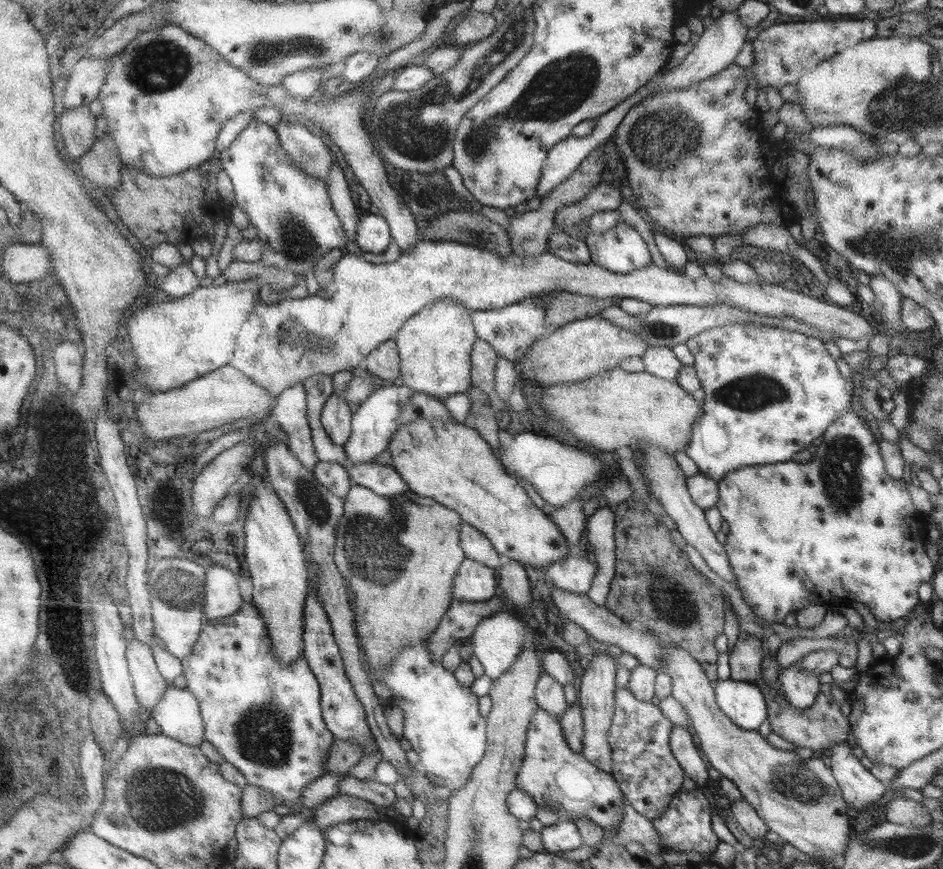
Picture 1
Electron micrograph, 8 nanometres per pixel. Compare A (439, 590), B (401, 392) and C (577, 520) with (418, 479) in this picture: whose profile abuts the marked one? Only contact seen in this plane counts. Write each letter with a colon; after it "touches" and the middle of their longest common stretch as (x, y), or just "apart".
A: touches (436, 502)
B: touches (416, 420)
C: touches (559, 532)

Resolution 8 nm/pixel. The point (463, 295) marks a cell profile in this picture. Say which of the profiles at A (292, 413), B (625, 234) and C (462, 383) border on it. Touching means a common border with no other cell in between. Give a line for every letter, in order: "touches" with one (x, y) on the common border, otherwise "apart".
A: touches (287, 387)
B: touches (618, 273)
C: touches (430, 303)

